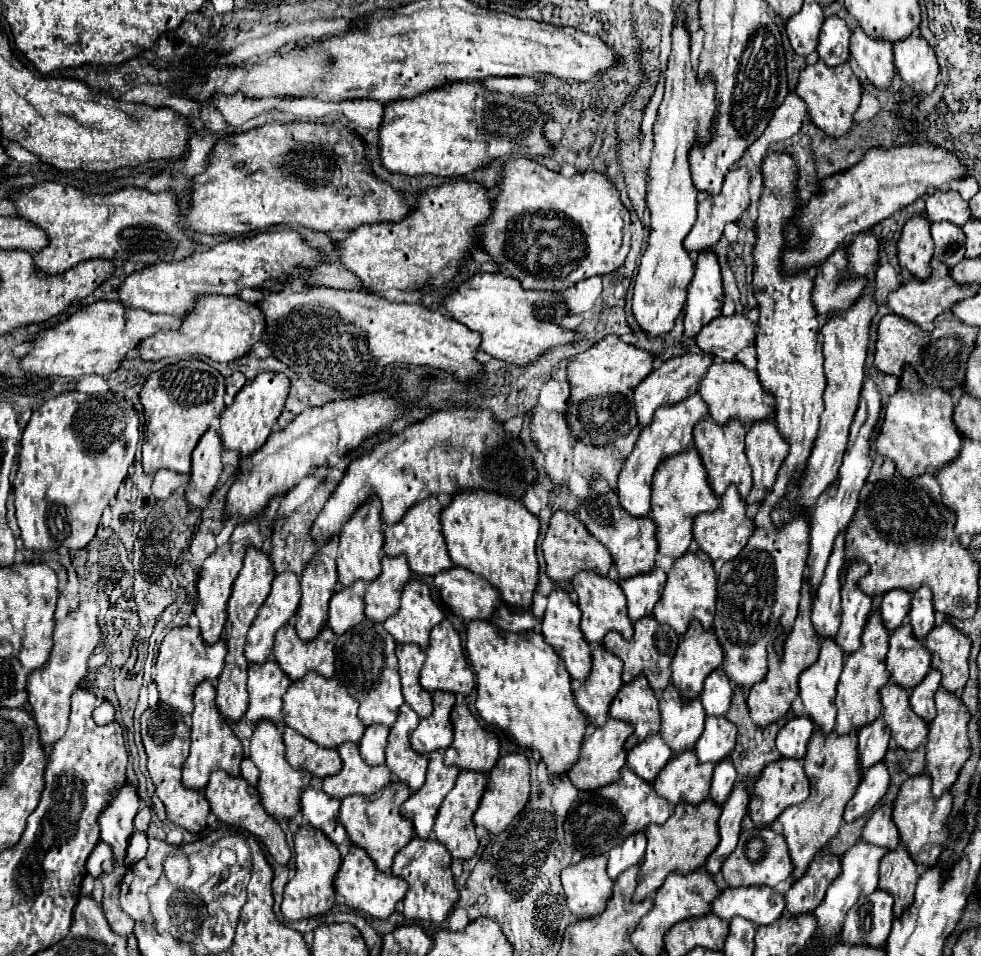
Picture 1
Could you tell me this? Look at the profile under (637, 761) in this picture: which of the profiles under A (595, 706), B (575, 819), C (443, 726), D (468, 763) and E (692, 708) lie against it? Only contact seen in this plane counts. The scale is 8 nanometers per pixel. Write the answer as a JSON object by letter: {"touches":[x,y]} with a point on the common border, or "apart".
{"A":"apart","B":{"touches":[638,774]},"C":"apart","D":"apart","E":{"touches":[666,742]}}

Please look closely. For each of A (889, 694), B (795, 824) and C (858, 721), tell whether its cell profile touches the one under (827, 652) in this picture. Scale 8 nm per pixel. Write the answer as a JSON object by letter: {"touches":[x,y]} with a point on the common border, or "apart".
{"A":"apart","B":{"touches":[824,732]},"C":{"touches":[836,692]}}

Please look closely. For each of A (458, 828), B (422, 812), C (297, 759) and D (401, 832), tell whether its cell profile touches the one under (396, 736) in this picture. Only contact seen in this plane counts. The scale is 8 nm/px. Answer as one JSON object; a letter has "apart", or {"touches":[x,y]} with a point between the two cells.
{"A":"apart","B":{"touches":[424,777]},"C":"apart","D":{"touches":[405,784]}}

